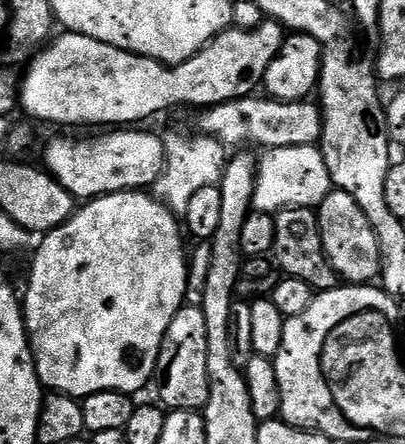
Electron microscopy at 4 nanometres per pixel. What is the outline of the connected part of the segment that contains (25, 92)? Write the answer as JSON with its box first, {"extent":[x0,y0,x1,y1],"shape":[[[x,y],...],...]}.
{"extent":[20,21,284,129],"shape":[[[264,21],[259,27],[253,27],[250,31],[240,31],[231,29],[229,31],[222,31],[217,37],[212,40],[204,49],[200,49],[200,53],[196,53],[188,61],[183,63],[176,63],[167,65],[149,59],[143,55],[136,53],[128,53],[124,49],[116,49],[116,45],[104,45],[100,41],[96,41],[92,37],[84,37],[83,35],[71,35],[69,33],[62,33],[57,37],[51,38],[25,64],[26,76],[23,74],[20,79],[20,107],[21,110],[26,110],[28,114],[34,119],[39,119],[42,123],[55,123],[58,127],[98,127],[102,129],[118,129],[123,125],[142,125],[145,119],[153,117],[157,111],[170,111],[173,107],[198,107],[197,109],[205,109],[207,107],[219,107],[222,103],[227,103],[233,99],[244,99],[255,94],[254,90],[259,90],[262,87],[262,78],[264,73],[268,73],[268,65],[272,65],[272,57],[276,57],[276,53],[280,53],[280,45],[284,38],[284,28],[282,24],[273,21]]]}

